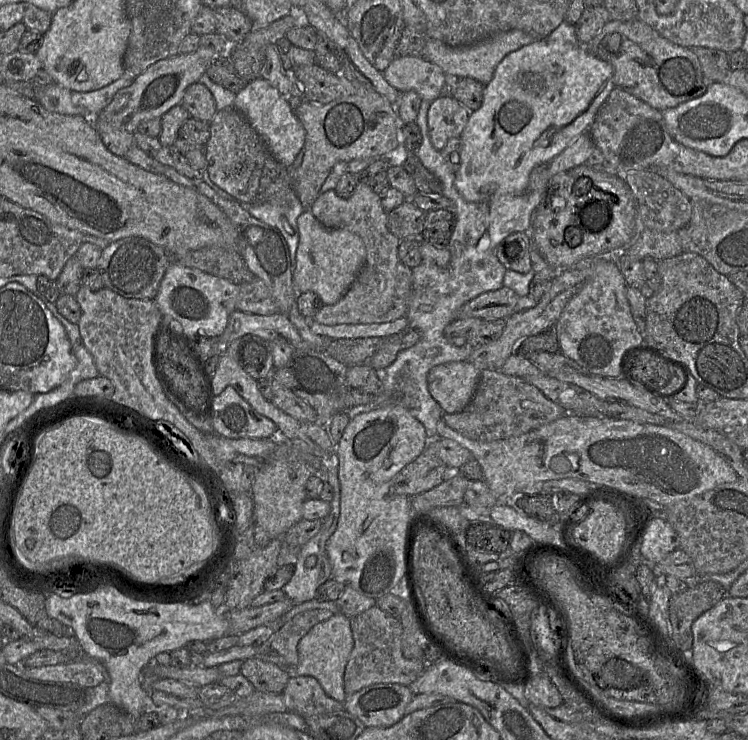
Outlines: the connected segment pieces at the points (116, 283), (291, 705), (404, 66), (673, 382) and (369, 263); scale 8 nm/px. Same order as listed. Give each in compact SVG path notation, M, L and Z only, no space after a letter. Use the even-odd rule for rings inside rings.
M132 236L108 243L102 250L97 269L104 286L115 293L125 298L154 300L170 264L169 254L164 248L146 238Z
M291 673L282 694L288 711L303 718L344 710L343 702L328 696L312 676Z
M396 56L382 72L386 81L400 93L417 92L422 100L433 102L446 92L446 74L423 56Z
M641 348L628 350L623 356L623 363L632 382L642 383L660 394L673 394L684 384L681 369L665 358Z
M358 183L354 193L348 199L342 199L337 196L334 190L329 190L320 194L308 210L328 229L344 229L357 234L362 238L366 247L366 261L347 293L337 303L323 305L311 321L330 326L373 324L391 322L406 316L408 299L412 290L412 269L399 259L398 247L401 240L388 229L388 213L382 206L381 196L375 193L369 184Z

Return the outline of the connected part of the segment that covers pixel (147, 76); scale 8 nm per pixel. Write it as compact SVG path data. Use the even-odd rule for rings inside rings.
M200 46L193 53L178 54L157 61L136 76L130 86L119 90L97 115L97 121L135 131L141 122L162 117L172 107L181 104L188 86L199 82L210 63L219 55L218 52Z

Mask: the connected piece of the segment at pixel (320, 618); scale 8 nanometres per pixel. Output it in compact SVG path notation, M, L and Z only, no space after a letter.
M324 609L307 610L286 622L269 640L269 644L286 662L286 668L293 670L298 664L298 643L316 624L330 619L333 612Z

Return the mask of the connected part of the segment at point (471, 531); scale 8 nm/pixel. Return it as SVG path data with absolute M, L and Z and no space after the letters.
M471 522L466 530L466 544L483 552L507 551L511 532L485 522Z

